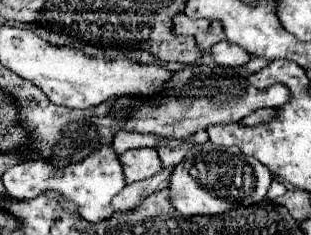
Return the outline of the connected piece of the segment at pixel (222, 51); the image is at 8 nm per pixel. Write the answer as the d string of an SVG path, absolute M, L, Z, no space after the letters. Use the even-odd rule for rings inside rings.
M221 40L221 42L213 48L211 56L213 56L213 60L215 60L217 64L231 66L231 68L245 66L245 64L253 58L247 50L239 48L237 44L231 44L231 42L227 42L227 40Z

